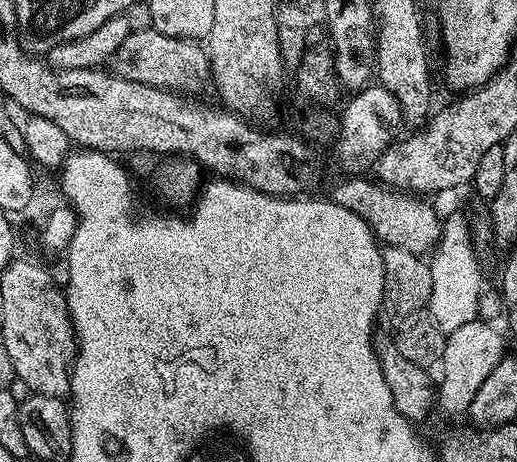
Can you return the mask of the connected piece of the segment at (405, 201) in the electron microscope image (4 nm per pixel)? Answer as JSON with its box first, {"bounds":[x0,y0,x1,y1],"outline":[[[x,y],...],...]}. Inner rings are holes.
{"bounds":[332,176,442,255],"outline":[[[345,176],[345,179],[334,188],[332,201],[343,208],[355,212],[373,230],[378,243],[385,246],[403,248],[412,254],[428,255],[441,238],[442,215],[433,211],[433,206],[424,197],[416,193],[405,193],[390,188],[376,181],[368,182],[361,176]]]}

